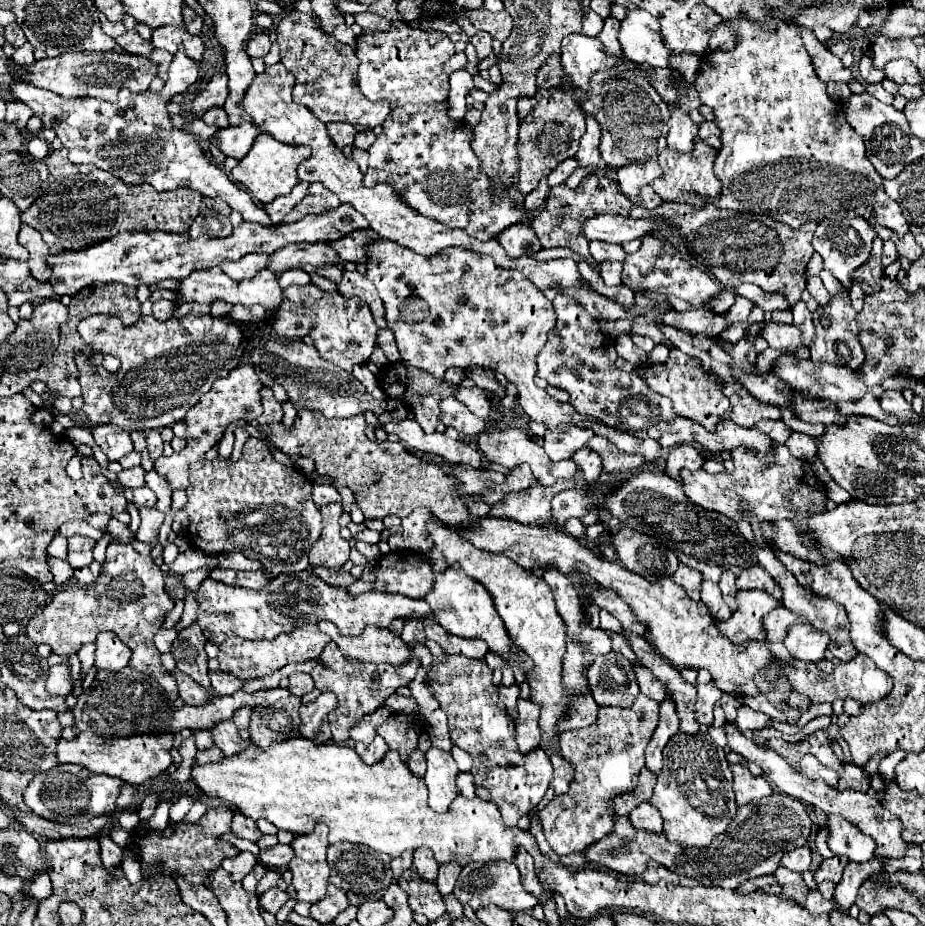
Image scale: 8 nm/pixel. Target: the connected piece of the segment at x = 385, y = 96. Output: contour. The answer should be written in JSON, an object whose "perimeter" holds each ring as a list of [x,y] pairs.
{"perimeter":[[[395,20],[389,32],[363,32],[357,40],[357,58],[359,58],[359,86],[365,98],[371,102],[385,100],[391,106],[389,118],[383,122],[383,132],[377,136],[375,144],[369,148],[369,170],[365,174],[363,184],[373,188],[375,184],[389,182],[395,190],[415,206],[419,214],[439,220],[449,228],[469,230],[477,240],[493,240],[503,230],[515,224],[531,222],[525,208],[521,208],[515,200],[509,198],[509,190],[505,188],[499,202],[493,202],[493,180],[481,170],[481,160],[471,150],[473,142],[473,126],[465,120],[453,120],[447,116],[447,94],[449,94],[449,74],[443,72],[443,64],[455,54],[455,44],[449,40],[445,32],[425,32],[419,28],[411,28],[409,24]]]}

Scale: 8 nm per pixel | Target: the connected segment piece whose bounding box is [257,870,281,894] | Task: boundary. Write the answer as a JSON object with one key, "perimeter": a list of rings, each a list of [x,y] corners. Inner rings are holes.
{"perimeter":[[[269,870],[269,872],[267,872],[267,874],[265,874],[261,880],[259,880],[259,886],[257,886],[257,894],[263,894],[263,892],[267,892],[269,888],[277,886],[279,878],[281,878],[281,874],[277,874],[277,872]]]}

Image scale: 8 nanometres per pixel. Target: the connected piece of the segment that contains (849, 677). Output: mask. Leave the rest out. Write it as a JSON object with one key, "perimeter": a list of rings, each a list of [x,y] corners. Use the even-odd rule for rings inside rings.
{"perimeter":[[[857,654],[853,660],[841,662],[835,668],[833,680],[837,698],[851,696],[861,704],[877,702],[893,688],[893,680],[865,654]]]}

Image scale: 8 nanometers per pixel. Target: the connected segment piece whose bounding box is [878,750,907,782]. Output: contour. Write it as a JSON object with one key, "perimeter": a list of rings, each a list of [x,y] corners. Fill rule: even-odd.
{"perimeter":[[[898,750],[892,754],[889,754],[886,758],[884,758],[878,768],[878,772],[882,776],[884,782],[892,781],[894,778],[894,769],[901,762],[907,753],[904,750]]]}

